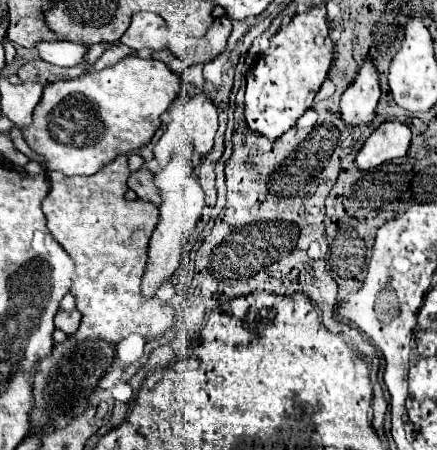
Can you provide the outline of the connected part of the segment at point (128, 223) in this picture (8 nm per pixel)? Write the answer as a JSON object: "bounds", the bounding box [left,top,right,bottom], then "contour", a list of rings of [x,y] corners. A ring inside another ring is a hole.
{"bounds":[42,155,174,345],"contour":[[[124,155],[108,163],[102,171],[98,171],[92,177],[68,177],[58,171],[48,173],[50,193],[42,201],[42,211],[48,219],[50,233],[72,257],[78,275],[70,289],[70,293],[76,295],[76,305],[78,311],[82,313],[82,325],[72,335],[76,341],[100,337],[116,345],[122,339],[126,339],[130,333],[142,333],[146,339],[154,339],[174,323],[174,309],[166,301],[158,301],[158,297],[152,297],[150,301],[140,299],[142,275],[146,271],[148,241],[160,221],[160,213],[154,203],[124,199],[124,193],[128,191],[126,185],[128,175],[130,169],[128,169],[128,159]]]}

